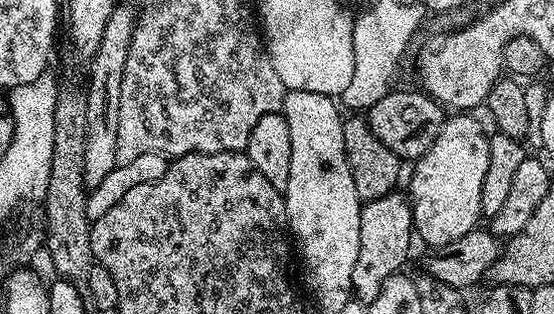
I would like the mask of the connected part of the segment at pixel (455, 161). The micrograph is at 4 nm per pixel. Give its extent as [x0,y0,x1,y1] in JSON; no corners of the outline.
[407,112,489,247]

